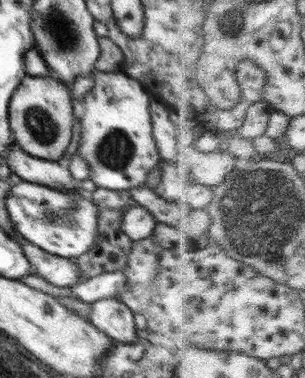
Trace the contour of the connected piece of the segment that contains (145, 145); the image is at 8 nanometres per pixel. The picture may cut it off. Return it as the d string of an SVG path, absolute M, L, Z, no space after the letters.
M124 71L95 72L93 88L73 102L79 119L79 155L90 168L87 186L120 191L153 182L162 160L152 133L151 100L151 93Z

